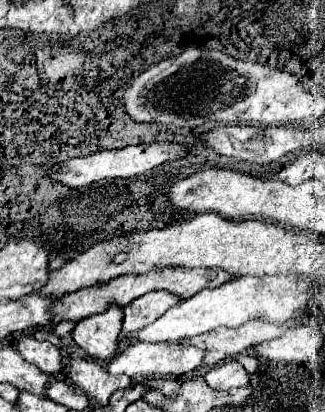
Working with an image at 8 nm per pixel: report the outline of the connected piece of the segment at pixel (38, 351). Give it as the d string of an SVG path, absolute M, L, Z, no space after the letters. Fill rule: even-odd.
M24 334L18 338L16 348L26 362L38 366L46 374L58 374L62 370L60 350L52 342L38 342L34 336Z

